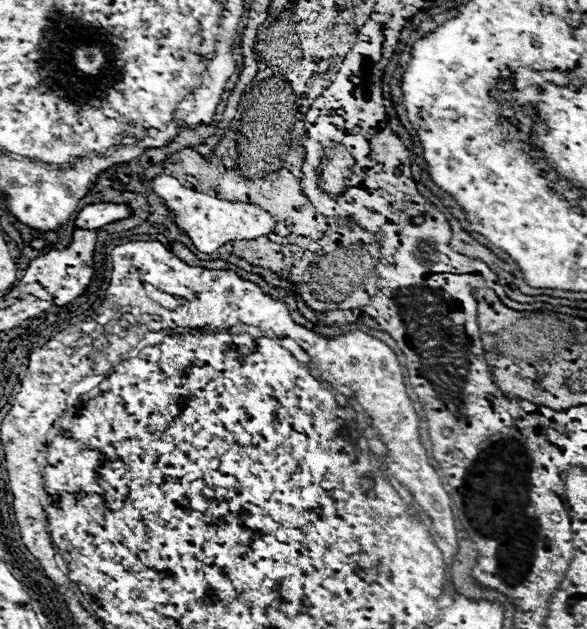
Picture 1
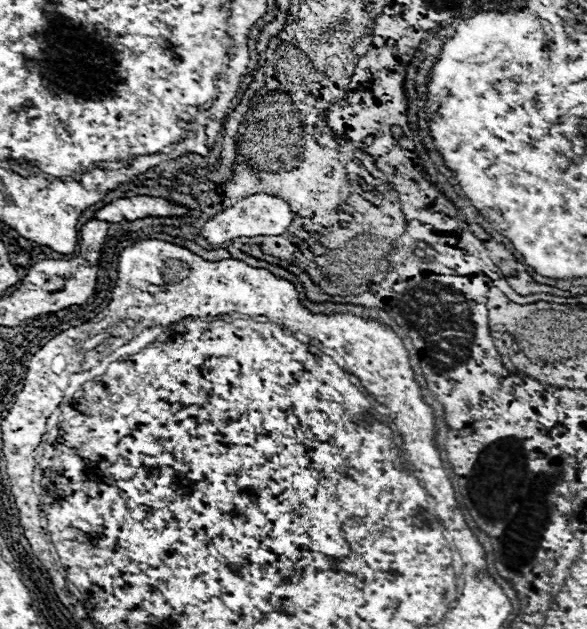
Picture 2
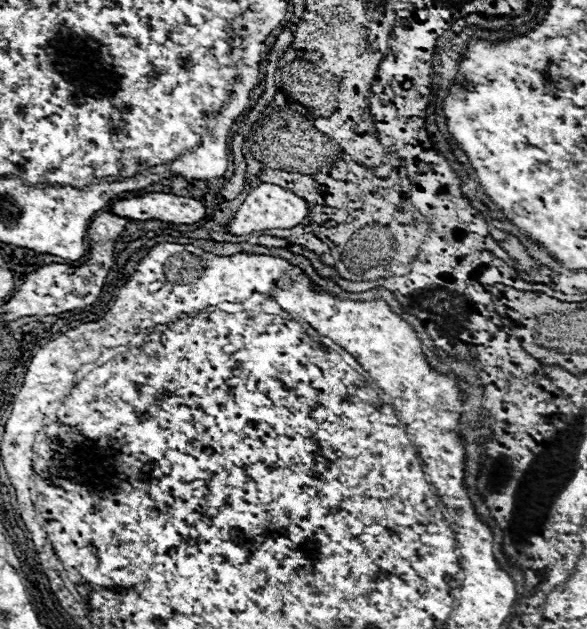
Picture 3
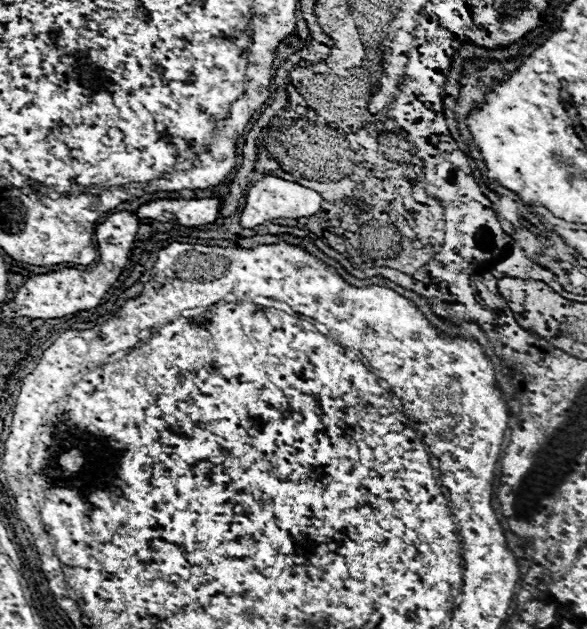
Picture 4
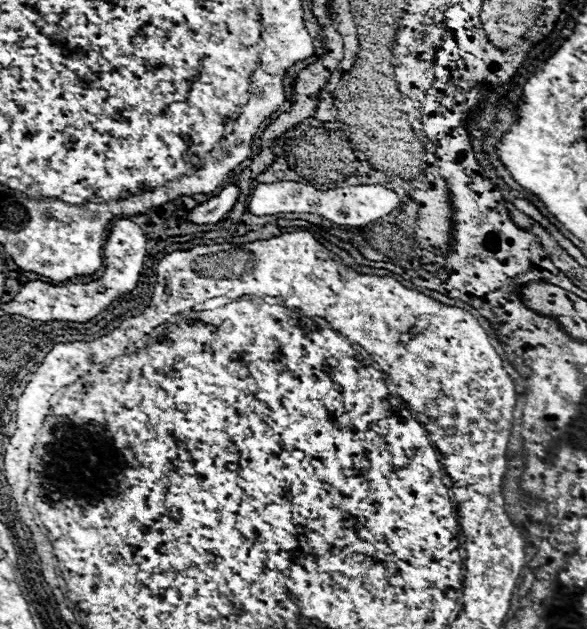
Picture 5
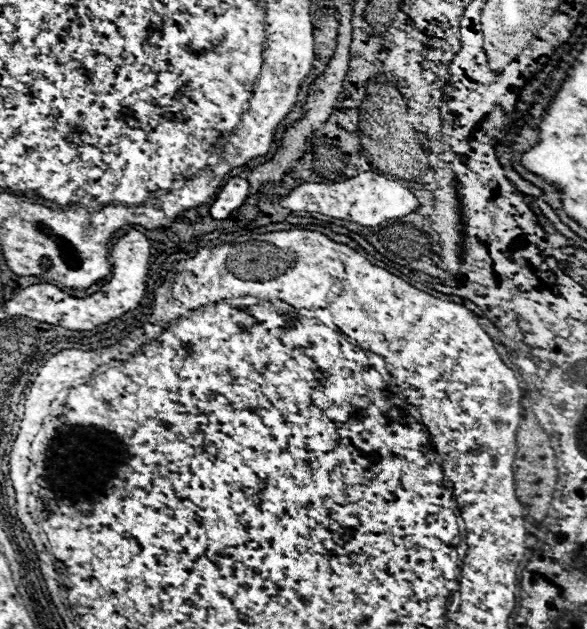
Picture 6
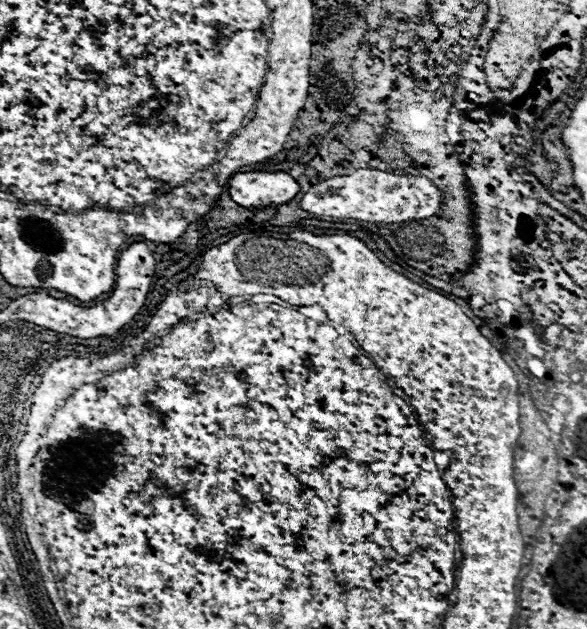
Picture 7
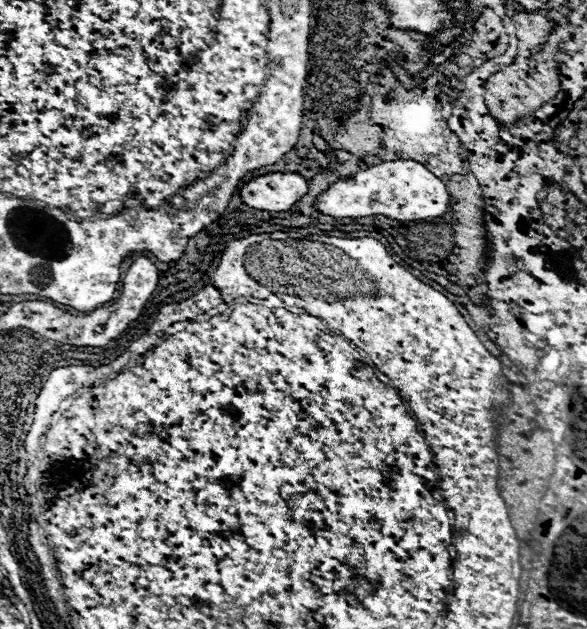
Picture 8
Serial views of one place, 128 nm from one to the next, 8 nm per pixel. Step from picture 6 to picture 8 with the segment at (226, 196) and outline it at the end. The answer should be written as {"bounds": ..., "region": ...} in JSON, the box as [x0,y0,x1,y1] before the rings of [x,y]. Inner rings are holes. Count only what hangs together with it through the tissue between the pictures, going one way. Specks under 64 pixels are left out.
{"bounds":[240,174,308,212],"region":[[[266,174],[246,182],[240,198],[254,210],[286,212],[308,192],[308,182],[300,174]]]}

